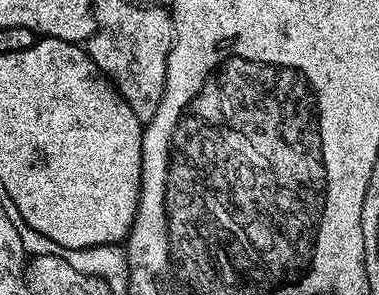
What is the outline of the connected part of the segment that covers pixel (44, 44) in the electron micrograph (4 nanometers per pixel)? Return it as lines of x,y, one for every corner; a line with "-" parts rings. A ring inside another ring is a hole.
53,37
38,39
26,51
20,51
20,81
16,81
16,181
20,181
20,206
18,211
22,215
24,224
34,227
46,239
65,249
99,249
101,245
119,246
127,238
136,212
140,206
140,180
142,179
142,139
144,125
130,111
130,103
122,99
122,95
115,85
109,81
101,69
92,62
91,57
79,44
70,41
59,41

